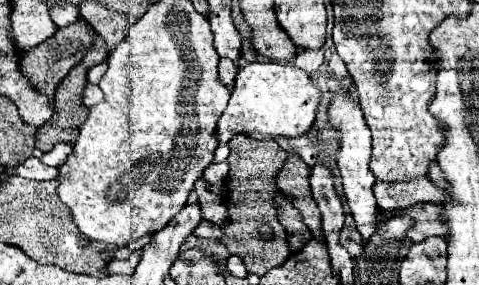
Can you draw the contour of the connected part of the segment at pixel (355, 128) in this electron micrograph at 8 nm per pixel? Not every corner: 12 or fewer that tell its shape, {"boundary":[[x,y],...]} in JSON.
{"boundary":[[337,92],[329,122],[339,126],[337,166],[363,240],[379,210],[369,170],[371,130],[357,100]]}

